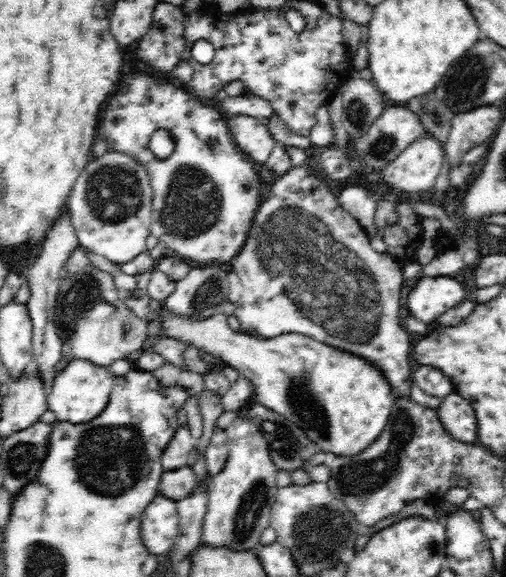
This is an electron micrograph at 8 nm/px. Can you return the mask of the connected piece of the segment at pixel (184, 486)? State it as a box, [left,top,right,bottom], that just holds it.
[159,466,199,501]

